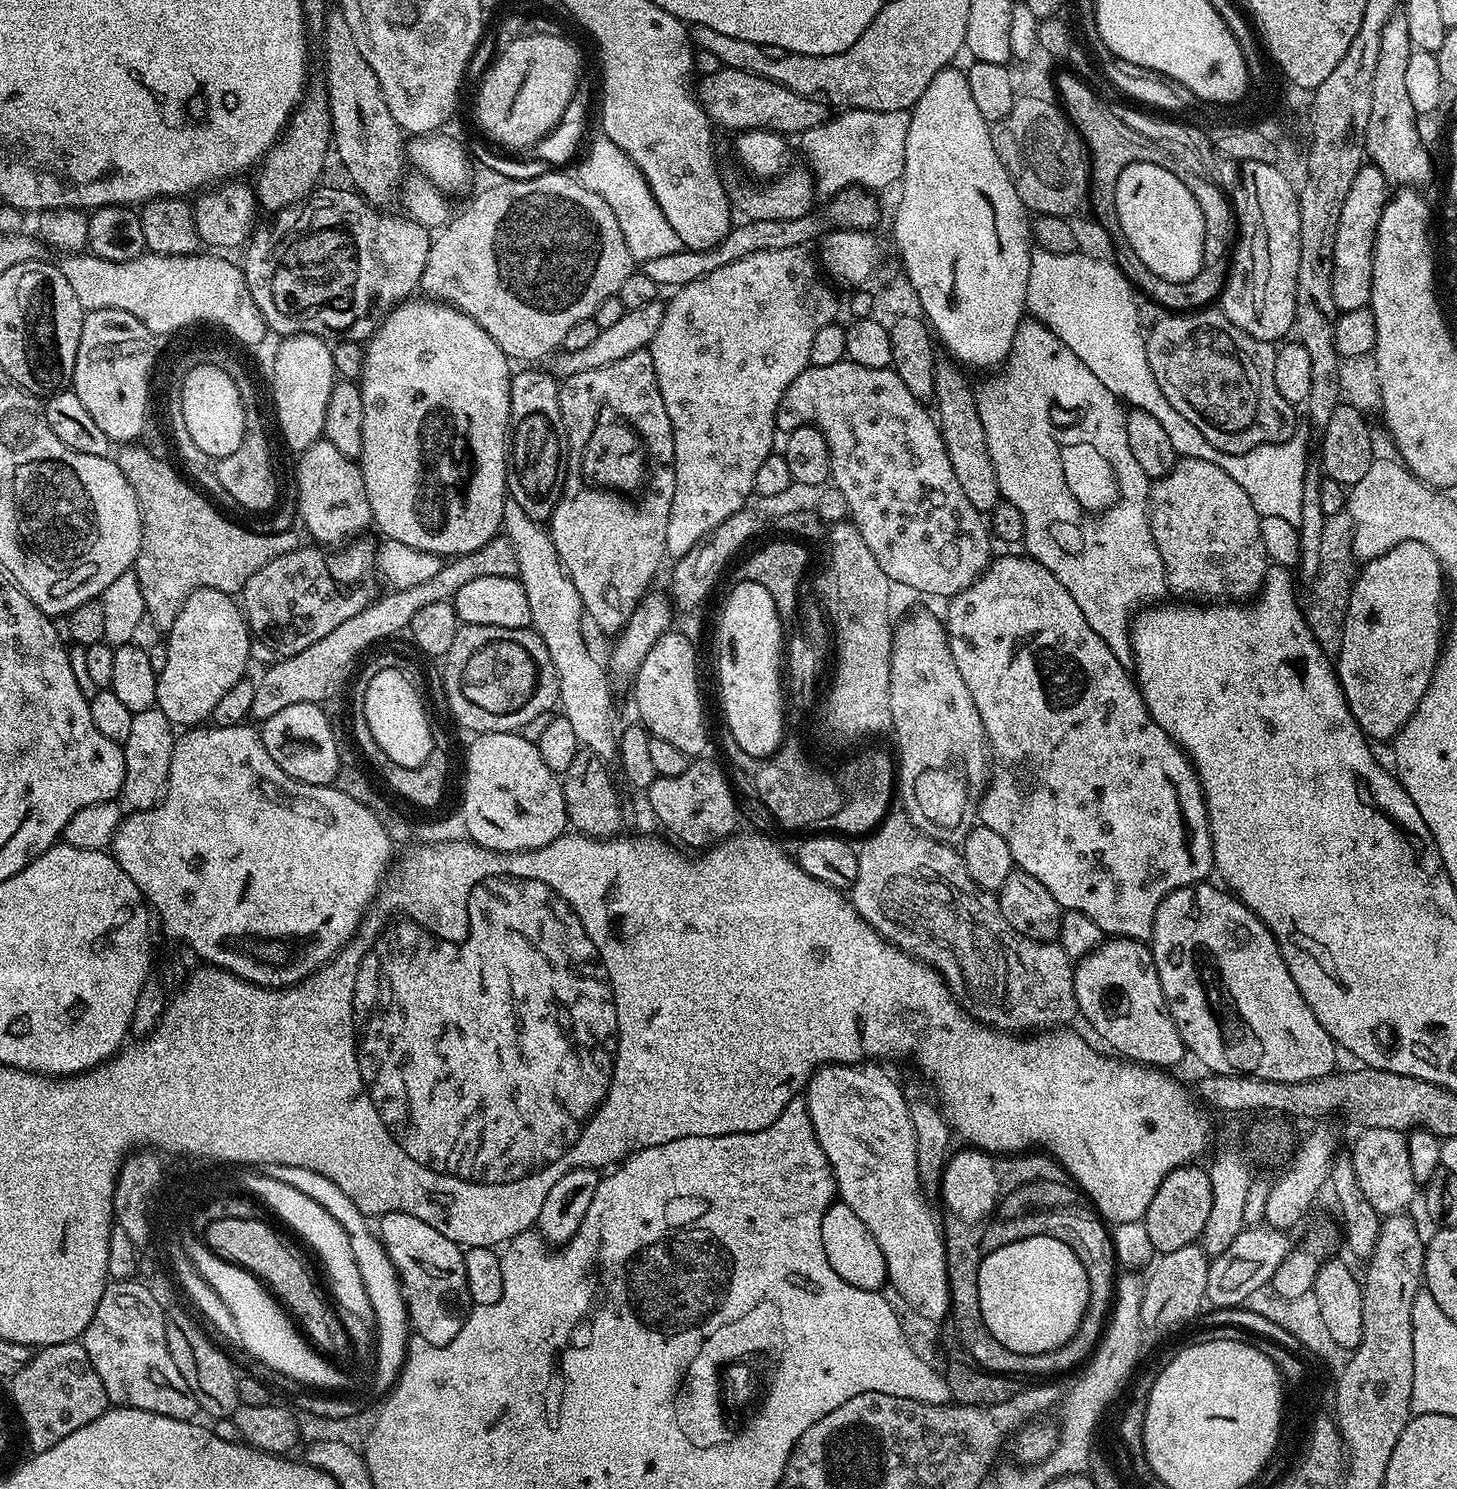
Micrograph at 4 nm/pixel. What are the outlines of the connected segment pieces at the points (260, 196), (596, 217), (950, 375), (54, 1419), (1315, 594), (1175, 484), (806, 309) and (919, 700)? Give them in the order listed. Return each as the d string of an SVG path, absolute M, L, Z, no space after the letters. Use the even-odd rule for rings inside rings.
M323 87L313 92L311 89L292 113L290 123L278 143L262 162L260 177L254 183L257 205L263 211L265 208L269 214L275 214L308 199L317 191L316 183L324 172L324 163L332 147L332 115L328 109L327 91Z
M549 170L533 180L505 179L478 193L465 212L457 211L435 233L426 270L422 270L419 291L474 318L512 362L540 362L536 360L551 357L563 345L570 329L577 322L593 319L598 306L617 295L622 282L634 271L614 210L594 190L579 184L575 175L563 176L560 172L563 171Z
M940 358L934 369L934 412L938 417L940 437L944 440L950 466L954 466L954 475L962 485L966 499L974 506L974 510L988 514L1002 499L998 474L994 474L994 462L990 462L986 430L982 426L980 412L976 409L976 392L951 366L947 359Z
M80 1342L39 1349L29 1364L12 1377L10 1385L16 1412L24 1423L24 1432L28 1435L28 1444L33 1453L58 1446L62 1438L74 1434L74 1430L82 1430L82 1426L94 1422L94 1418L107 1412L110 1407L102 1378L98 1378Z
M1344 509L1325 519L1322 528L1321 549L1319 551L1319 570L1312 582L1312 602L1306 610L1308 625L1315 640L1330 658L1340 655L1341 638L1344 633L1344 616L1348 612L1349 594L1354 579L1354 558L1352 544L1356 529L1355 515Z
M1180 458L1148 490L1148 521L1162 554L1169 593L1176 598L1193 596L1196 602L1244 602L1255 597L1270 570L1270 561L1259 534L1260 515L1250 502L1250 494L1214 462Z
M803 247L782 250L758 250L749 256L738 258L704 277L689 284L677 287L671 294L672 301L664 304L662 322L658 326L658 334L654 334L650 351L654 362L654 374L658 378L658 390L662 390L662 402L666 402L666 414L670 414L670 426L674 438L674 464L676 466L676 489L674 502L670 502L670 522L666 522L666 553L669 557L685 556L714 526L726 522L736 512L745 511L748 496L753 495L754 474L758 474L758 466L773 455L772 439L778 436L776 431L776 411L782 402L782 394L809 367L810 345L822 326L833 323L836 316L836 296L827 288L825 277L818 267L817 261L807 256Z
M916 612L909 620L895 625L892 634L892 665L890 666L890 710L892 711L891 731L896 732L896 748L898 753L898 800L901 800L902 811L909 822L931 840L939 840L942 844L959 845L966 838L971 828L978 823L980 799L984 797L990 779L990 749L986 730L982 726L982 718L978 714L978 706L974 706L974 698L970 698L970 690L966 690L966 682L962 682L962 674L958 674L958 666L954 662L954 654L948 645L946 624L932 612Z

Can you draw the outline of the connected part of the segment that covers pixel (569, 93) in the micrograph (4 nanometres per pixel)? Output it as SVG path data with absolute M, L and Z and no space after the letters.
M538 34L534 37L512 39L505 49L499 50L497 60L485 74L484 81L476 92L476 120L489 141L497 140L508 148L527 150L547 136L559 122L581 79L580 56L576 53L575 46L566 39L563 35L547 37Z

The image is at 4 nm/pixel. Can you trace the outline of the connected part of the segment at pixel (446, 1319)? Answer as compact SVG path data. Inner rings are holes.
M391 1212L379 1217L378 1235L384 1249L388 1251L389 1258L394 1262L396 1273L400 1276L400 1289L404 1295L411 1331L426 1338L426 1342L434 1346L446 1346L451 1340L458 1338L458 1330L462 1330L473 1307L466 1286L465 1249L446 1238L446 1234L438 1234L438 1230L434 1230L434 1226L429 1226L427 1222L422 1222L422 1218L414 1218L414 1214Z

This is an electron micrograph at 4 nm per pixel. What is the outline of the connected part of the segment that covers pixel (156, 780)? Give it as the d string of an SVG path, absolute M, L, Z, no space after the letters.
M151 708L133 715L130 736L124 743L124 786L123 799L135 811L156 808L163 803L168 789L170 766L173 764L173 750L176 745L175 727L160 709Z

